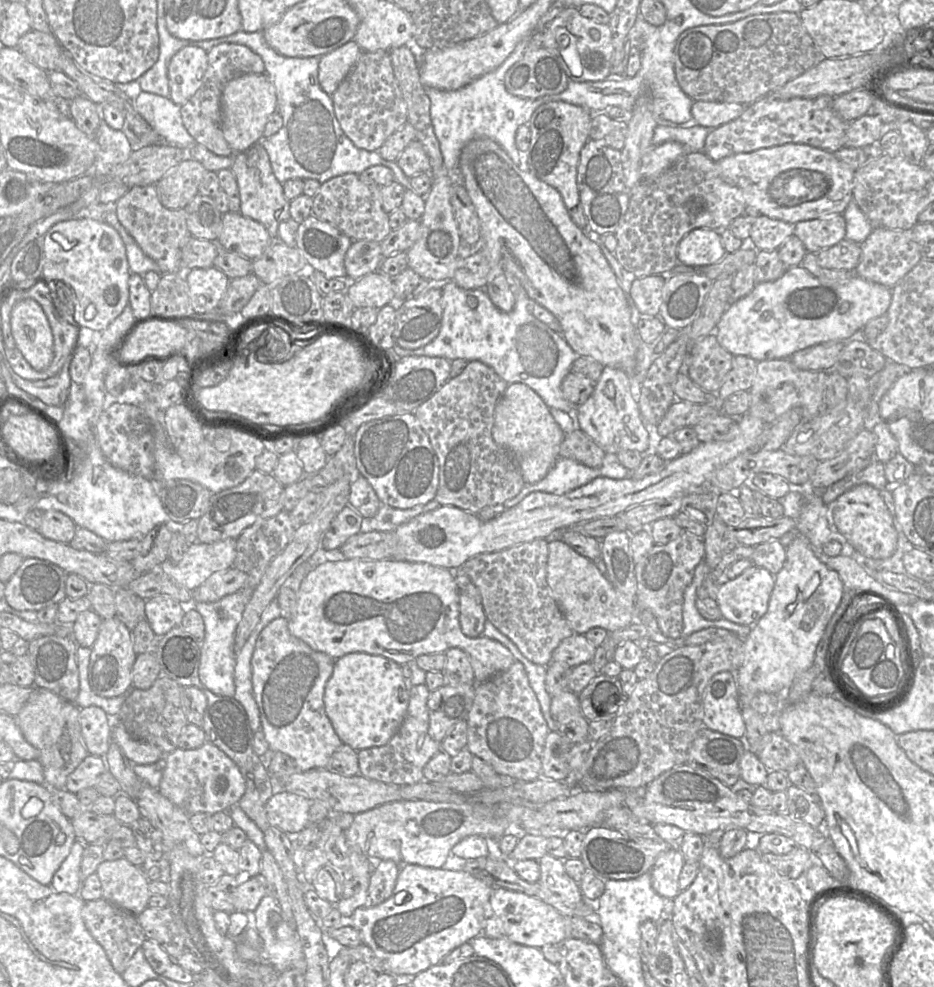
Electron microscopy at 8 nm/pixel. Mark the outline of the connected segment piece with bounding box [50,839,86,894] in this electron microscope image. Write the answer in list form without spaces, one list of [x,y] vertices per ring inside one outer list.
[[[76,840],[71,850],[53,875],[51,886],[57,892],[79,894],[80,891],[80,866],[85,843]]]

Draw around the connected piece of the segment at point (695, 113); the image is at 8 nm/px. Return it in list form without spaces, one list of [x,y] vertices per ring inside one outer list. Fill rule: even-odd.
[[[695,101],[691,107],[693,123],[715,129],[738,118],[746,106],[740,103]]]

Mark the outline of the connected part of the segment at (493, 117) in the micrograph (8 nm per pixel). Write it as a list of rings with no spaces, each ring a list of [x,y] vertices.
[[[529,38],[520,41],[507,59],[493,72],[490,72],[470,84],[453,91],[444,91],[435,88],[425,88],[426,94],[430,98],[430,117],[434,133],[439,141],[440,151],[443,156],[444,165],[450,171],[451,185],[453,179],[462,181],[459,170],[459,158],[462,149],[472,140],[479,138],[489,138],[499,144],[516,166],[521,163],[521,152],[516,146],[516,132],[521,125],[528,124],[535,110],[542,104],[551,101],[549,95],[538,99],[526,99],[510,94],[505,87],[505,75],[507,71],[518,61],[520,61],[528,48]]]

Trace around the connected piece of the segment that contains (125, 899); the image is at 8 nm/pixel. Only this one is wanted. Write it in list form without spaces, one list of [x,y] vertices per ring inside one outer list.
[[[125,857],[117,860],[103,860],[97,867],[102,898],[123,908],[134,915],[140,914],[148,907],[149,881],[142,875],[136,865]]]

